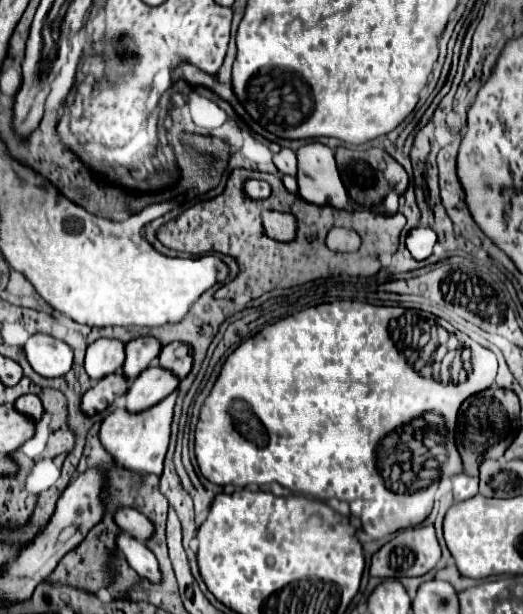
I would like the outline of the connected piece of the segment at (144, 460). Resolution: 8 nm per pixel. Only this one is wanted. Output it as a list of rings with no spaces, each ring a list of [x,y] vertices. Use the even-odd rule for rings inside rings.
[[[176,391],[170,393],[158,405],[142,413],[126,413],[124,407],[118,407],[102,421],[100,443],[118,467],[128,469],[128,471],[148,473],[148,475],[162,475],[162,463],[164,463],[164,455],[170,441],[174,401],[176,401]]]

